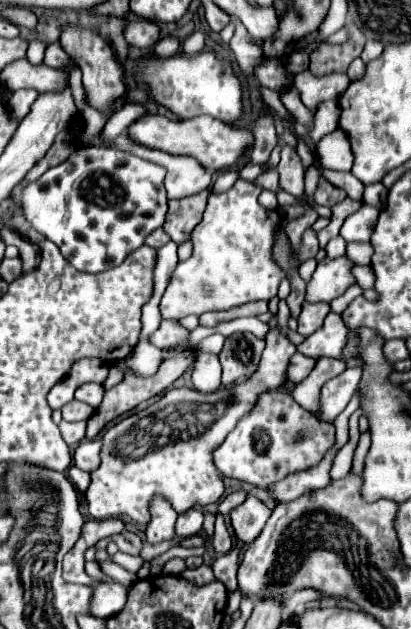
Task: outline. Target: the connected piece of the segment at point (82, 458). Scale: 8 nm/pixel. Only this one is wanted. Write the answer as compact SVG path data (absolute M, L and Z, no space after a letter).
M96 437L92 441L82 441L76 451L74 451L74 465L82 471L94 471L100 465L100 447L102 447L102 439Z

